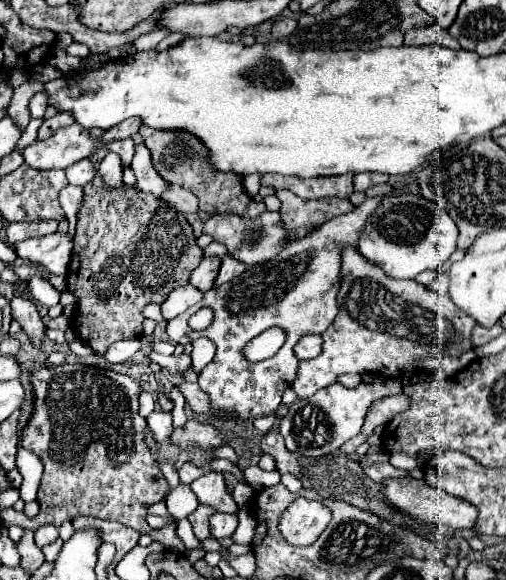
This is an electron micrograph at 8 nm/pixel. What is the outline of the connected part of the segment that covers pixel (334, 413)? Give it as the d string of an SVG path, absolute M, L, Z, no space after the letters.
M379 379L375 383L361 383L359 389L347 389L341 383L333 383L333 385L317 391L313 397L305 399L305 401L297 399L289 407L289 413L281 419L281 425L279 425L279 431L285 437L285 447L299 449L299 453L309 455L309 457L333 453L347 439L355 437L361 431L365 413L375 399L387 397L387 395L397 395L397 393L401 393L401 381L397 381L397 379L381 381Z

